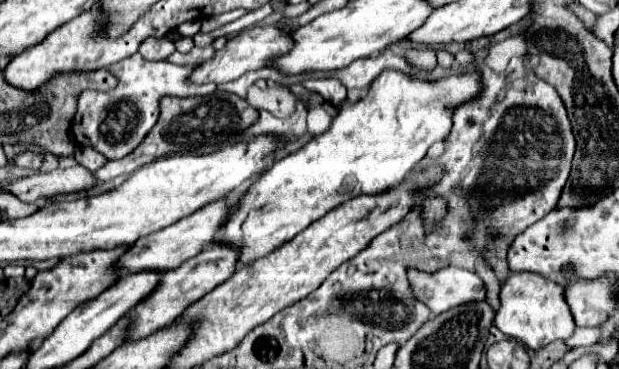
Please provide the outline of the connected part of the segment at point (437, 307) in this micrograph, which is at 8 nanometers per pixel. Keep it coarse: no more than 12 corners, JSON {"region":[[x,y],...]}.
{"region":[[410,267],[412,295],[440,315],[484,299],[468,269],[426,273]]}

